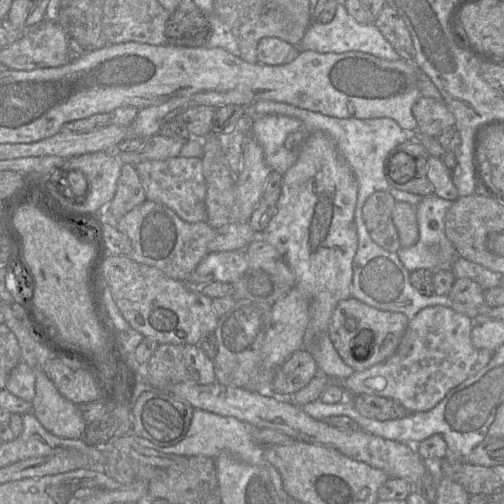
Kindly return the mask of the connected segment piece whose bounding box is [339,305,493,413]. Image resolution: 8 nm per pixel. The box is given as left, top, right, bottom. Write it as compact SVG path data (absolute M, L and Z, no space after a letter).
M429 306L419 311L409 320L407 329L395 353L386 361L376 364L363 371L354 373L340 382L346 394L356 396L368 394L396 400L410 413L426 412L440 403L450 390L461 384L467 378L478 373L493 357L493 352L487 349L477 349L472 342L473 320L455 310L441 306Z

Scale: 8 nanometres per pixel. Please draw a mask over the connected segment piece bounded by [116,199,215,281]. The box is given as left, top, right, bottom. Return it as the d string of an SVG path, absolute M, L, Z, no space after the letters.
M148 199L122 216L116 228L131 241L131 252L127 256L180 281L186 281L208 254L207 246L215 236L215 229L206 221L188 223L167 206Z

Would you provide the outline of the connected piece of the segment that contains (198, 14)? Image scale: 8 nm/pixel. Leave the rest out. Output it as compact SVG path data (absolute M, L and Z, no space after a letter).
M198 7L192 11L182 11L178 8L169 16L165 35L170 45L203 47L211 36L211 27L207 17Z

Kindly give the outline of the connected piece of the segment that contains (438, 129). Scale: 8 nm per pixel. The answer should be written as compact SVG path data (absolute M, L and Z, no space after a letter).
M421 95L412 107L418 130L437 137L446 129L455 126L455 116L448 106L430 97Z

